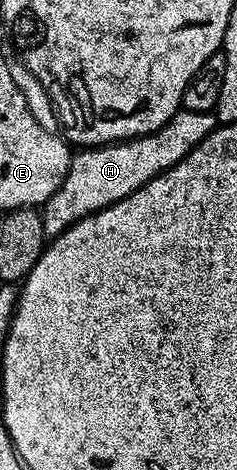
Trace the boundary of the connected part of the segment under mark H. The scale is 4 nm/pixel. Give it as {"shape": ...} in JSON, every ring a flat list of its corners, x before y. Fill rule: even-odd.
{"shape":[[181,108,155,133,134,137,130,141,115,141,112,145,79,148,70,158,68,175,64,175,60,187,41,206,42,226,47,238,58,237,89,213,98,213,112,207,112,203,120,203,120,199,128,199,132,191,144,187,144,183,180,163,180,159,189,155,219,124,213,112]]}

